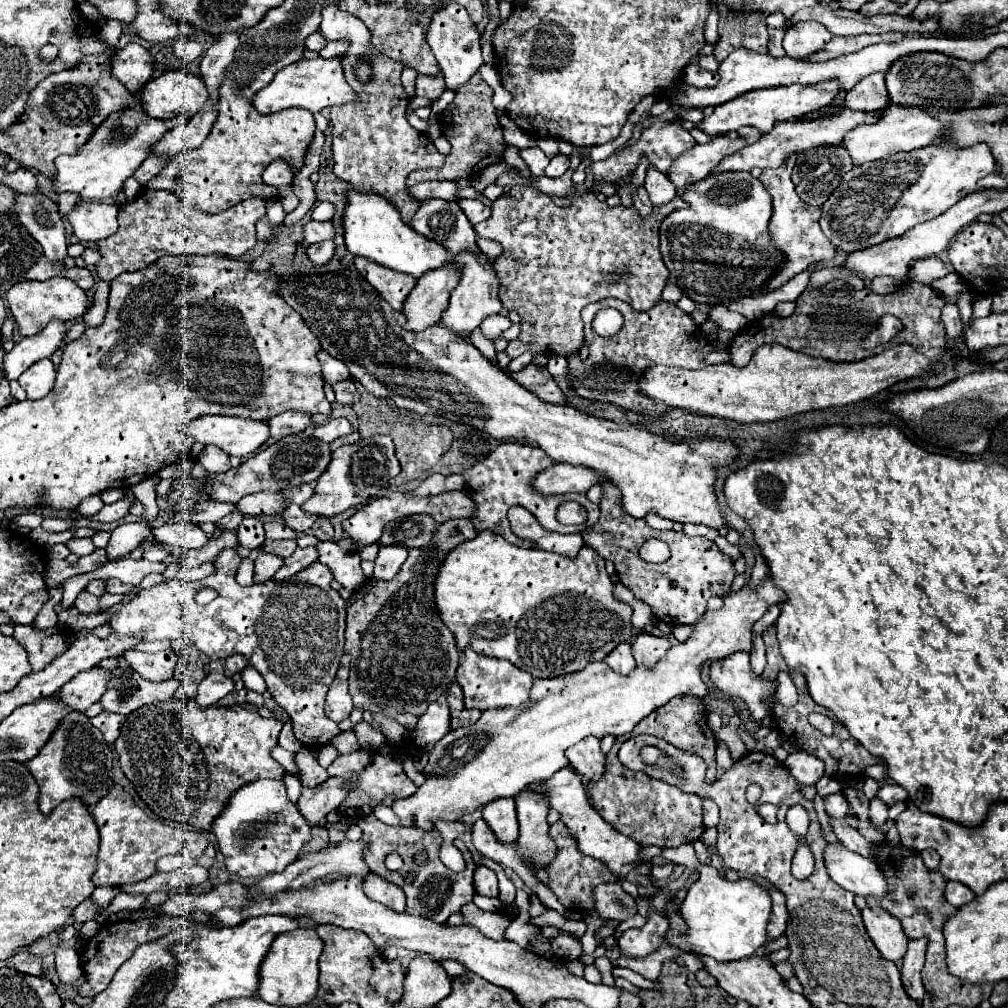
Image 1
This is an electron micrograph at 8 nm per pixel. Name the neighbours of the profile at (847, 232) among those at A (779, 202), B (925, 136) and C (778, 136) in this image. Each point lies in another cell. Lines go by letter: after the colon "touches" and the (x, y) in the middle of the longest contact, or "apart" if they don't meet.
A: touches (823, 231)
B: touches (897, 153)
C: apart

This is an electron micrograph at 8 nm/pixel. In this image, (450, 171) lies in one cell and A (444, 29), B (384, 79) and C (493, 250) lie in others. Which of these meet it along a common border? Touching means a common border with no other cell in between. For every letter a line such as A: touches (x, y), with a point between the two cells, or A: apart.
A: touches (467, 81)
B: touches (424, 168)
C: apart

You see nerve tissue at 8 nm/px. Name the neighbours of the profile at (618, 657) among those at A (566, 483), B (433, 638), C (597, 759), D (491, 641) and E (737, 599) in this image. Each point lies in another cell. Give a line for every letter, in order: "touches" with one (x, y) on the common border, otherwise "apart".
A: apart
B: apart
C: apart
D: touches (615, 648)
E: touches (617, 671)

